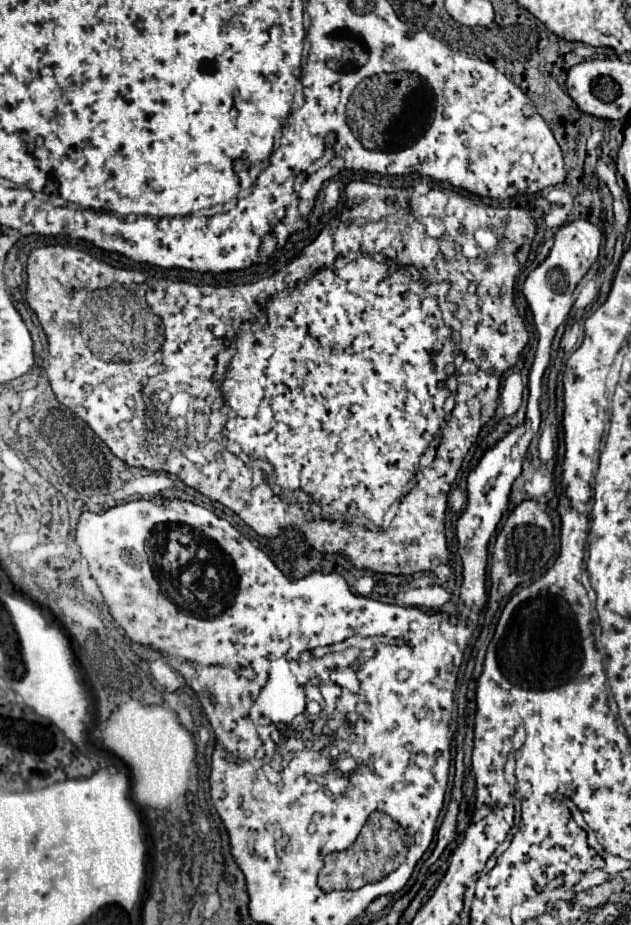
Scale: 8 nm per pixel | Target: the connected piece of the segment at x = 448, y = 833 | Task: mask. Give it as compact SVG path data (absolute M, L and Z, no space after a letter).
M452 799L452 801L448 803L448 811L446 811L446 815L444 815L444 819L442 819L440 829L438 829L436 847L434 847L434 851L432 851L430 859L428 859L428 865L432 865L432 863L442 855L442 851L454 841L454 837L456 837L456 815L458 815L458 801Z

